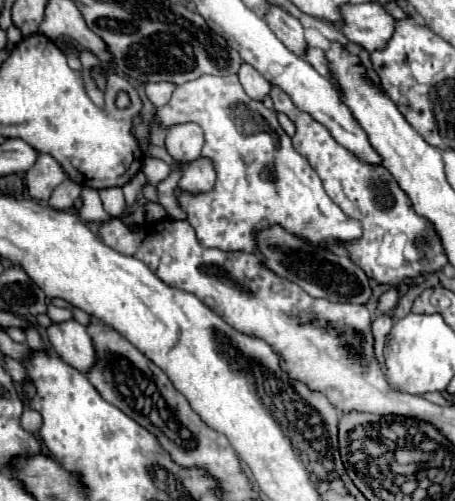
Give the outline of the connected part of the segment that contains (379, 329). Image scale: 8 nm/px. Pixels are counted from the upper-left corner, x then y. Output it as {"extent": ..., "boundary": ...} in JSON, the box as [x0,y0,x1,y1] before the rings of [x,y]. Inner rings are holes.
{"extent":[373,315,393,365],"boundary":[[[387,315],[377,317],[375,323],[373,323],[373,337],[375,337],[375,341],[377,341],[377,345],[375,345],[375,353],[377,353],[377,359],[381,361],[381,365],[383,365],[381,347],[383,347],[383,343],[385,343],[385,337],[387,337],[391,325],[393,325],[393,321],[391,321],[391,317],[387,317]]]}

